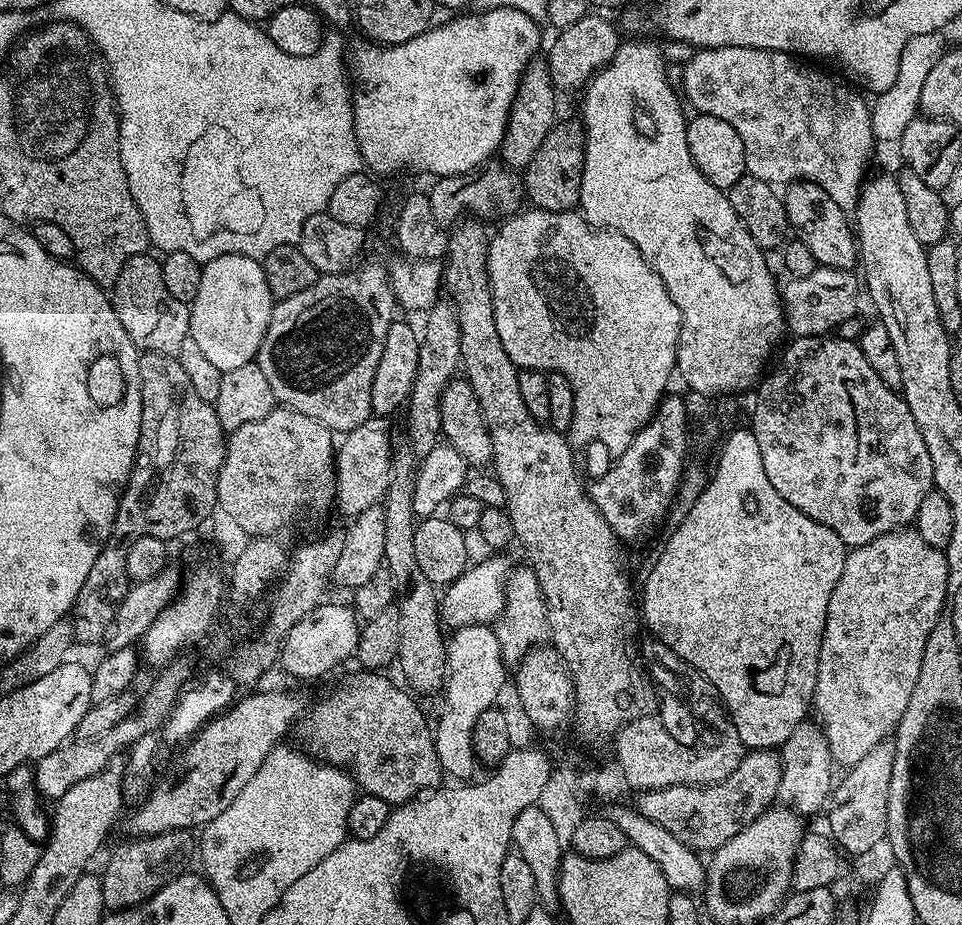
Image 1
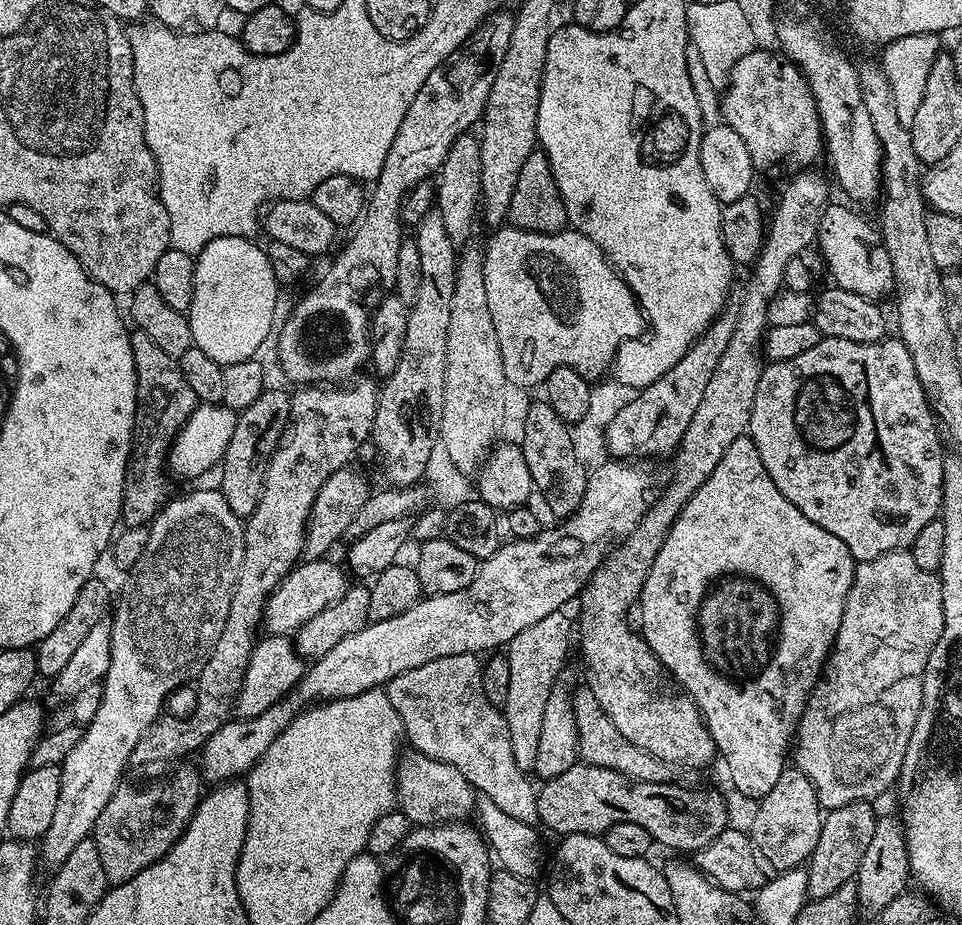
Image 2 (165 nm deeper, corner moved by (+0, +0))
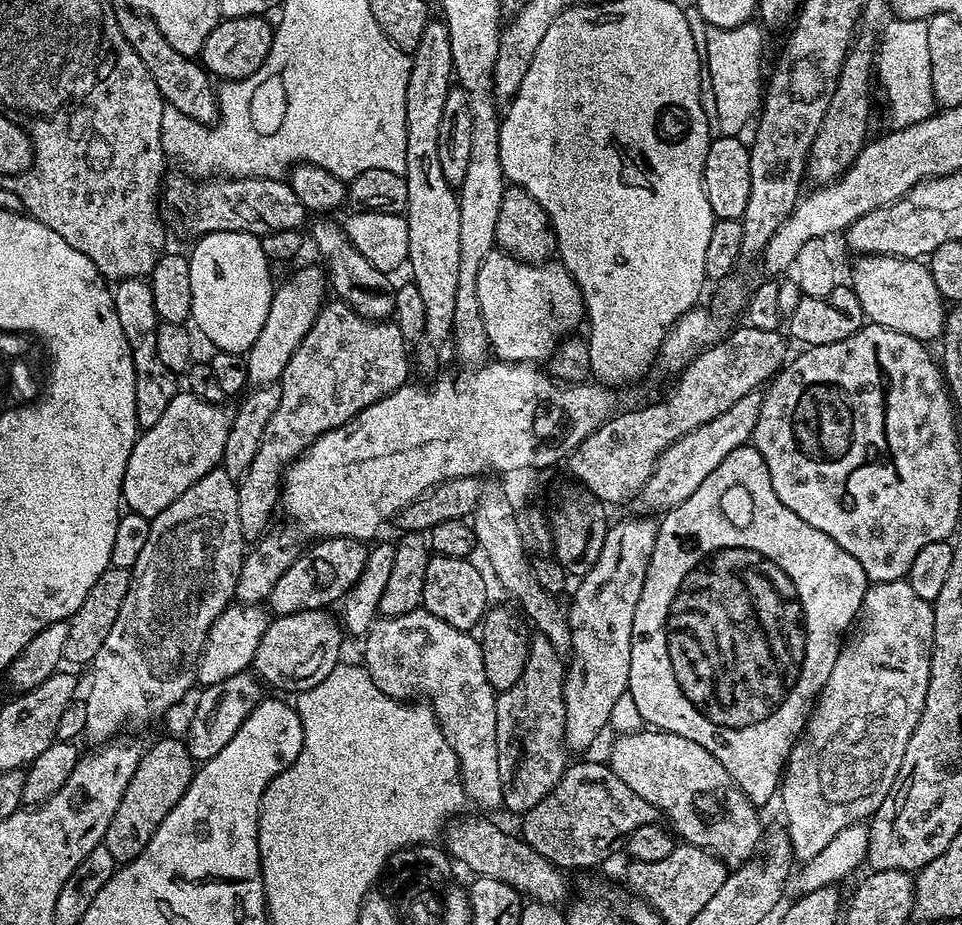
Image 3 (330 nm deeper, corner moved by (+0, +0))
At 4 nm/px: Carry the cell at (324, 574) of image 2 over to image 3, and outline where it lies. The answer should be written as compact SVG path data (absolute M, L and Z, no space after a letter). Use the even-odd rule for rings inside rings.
M229 604L210 626L206 634L206 642L200 651L196 663L196 679L201 685L226 682L226 678L234 678L234 674L248 672L252 668L252 659L258 650L258 642L262 634L266 634L270 616L260 604Z

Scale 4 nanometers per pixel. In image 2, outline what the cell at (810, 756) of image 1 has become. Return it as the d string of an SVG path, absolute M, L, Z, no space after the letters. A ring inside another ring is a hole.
M786 770L774 790L760 799L755 808L750 835L757 853L763 859L765 856L776 870L801 867L811 857L820 833L822 809L815 786L798 770Z

